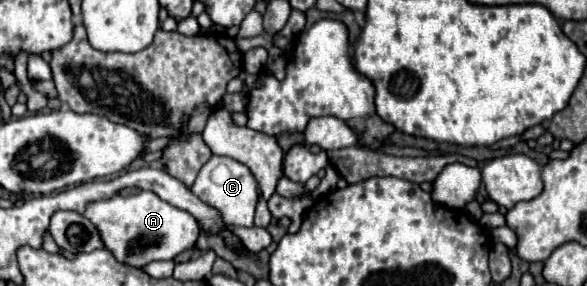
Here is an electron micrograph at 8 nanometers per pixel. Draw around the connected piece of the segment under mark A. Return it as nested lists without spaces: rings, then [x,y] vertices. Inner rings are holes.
[[[140,191],[136,195],[116,195],[112,199],[106,199],[106,201],[92,201],[88,203],[86,207],[86,213],[84,213],[94,225],[96,229],[100,231],[102,235],[102,241],[106,245],[106,249],[112,251],[112,255],[124,263],[124,265],[130,265],[130,267],[142,267],[150,261],[170,261],[174,259],[178,253],[182,251],[188,251],[196,245],[196,239],[198,239],[198,223],[196,219],[186,213],[186,211],[180,211],[178,207],[162,201],[156,193],[152,191]]]

